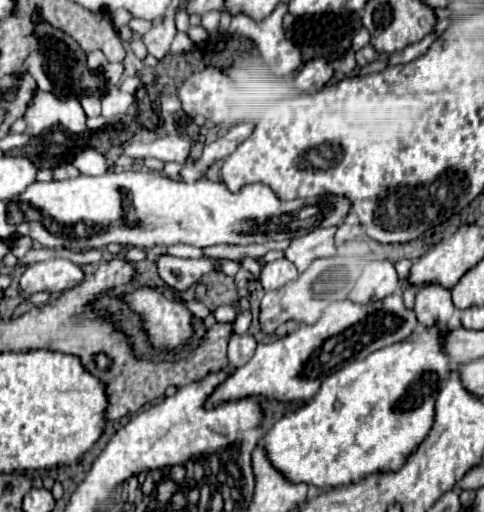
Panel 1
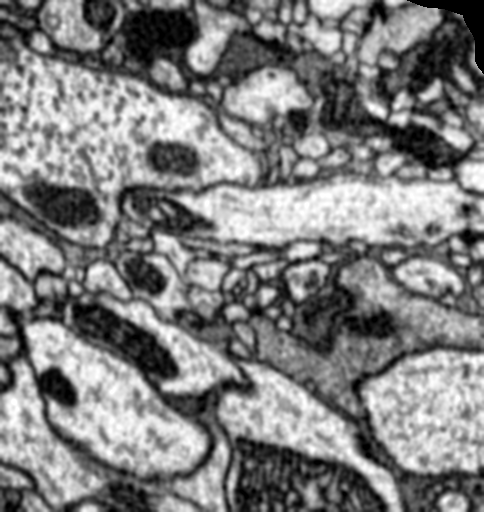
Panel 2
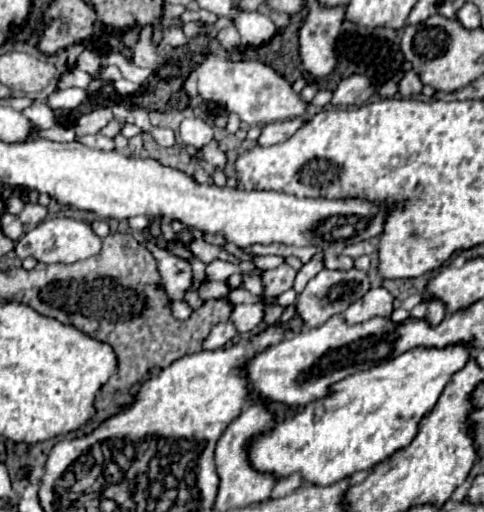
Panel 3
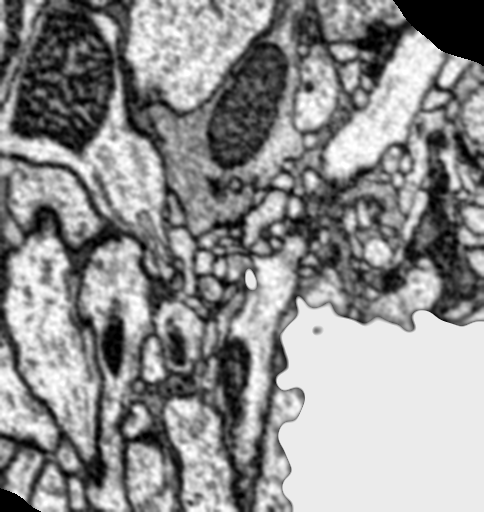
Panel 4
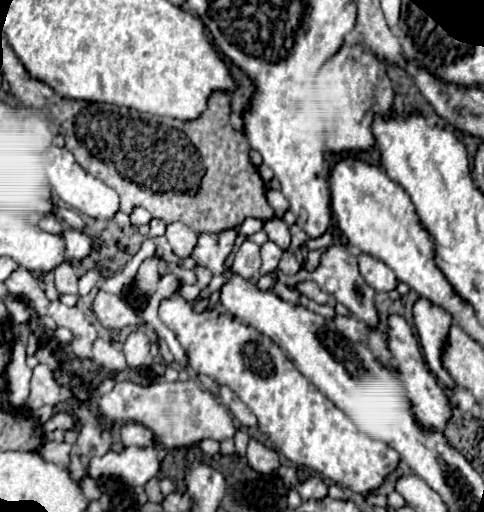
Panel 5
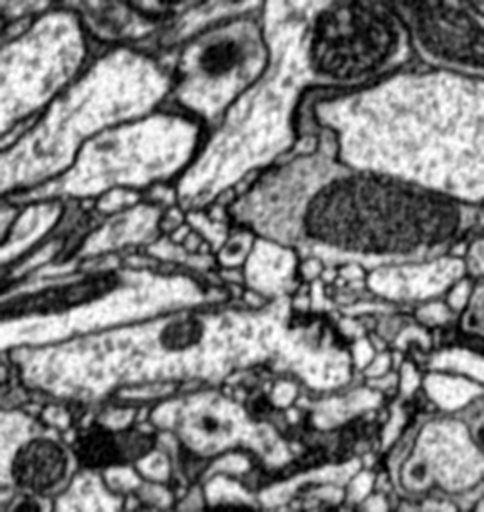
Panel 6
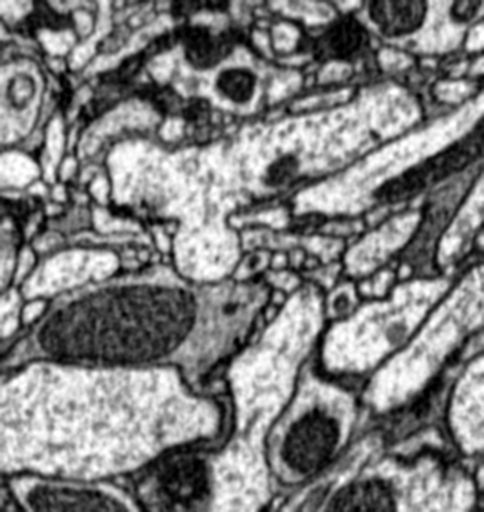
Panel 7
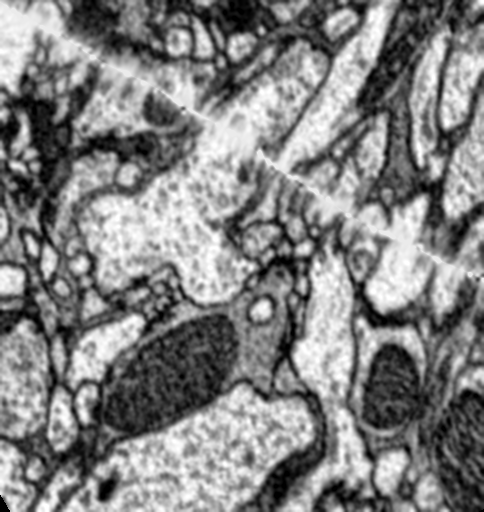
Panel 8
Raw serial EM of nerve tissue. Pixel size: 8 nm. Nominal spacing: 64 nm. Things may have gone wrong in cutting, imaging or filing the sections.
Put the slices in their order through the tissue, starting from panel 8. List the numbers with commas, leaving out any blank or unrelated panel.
8, 7, 6, 5, 4, 3, 2, 1

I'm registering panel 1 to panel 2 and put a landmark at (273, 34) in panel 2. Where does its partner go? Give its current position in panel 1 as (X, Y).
(210, 34)

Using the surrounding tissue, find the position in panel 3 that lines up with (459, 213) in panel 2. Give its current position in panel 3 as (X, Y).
(36, 172)

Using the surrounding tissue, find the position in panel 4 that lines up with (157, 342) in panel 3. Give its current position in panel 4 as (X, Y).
(188, 148)

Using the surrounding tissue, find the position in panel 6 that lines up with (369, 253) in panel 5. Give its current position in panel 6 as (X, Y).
(133, 188)

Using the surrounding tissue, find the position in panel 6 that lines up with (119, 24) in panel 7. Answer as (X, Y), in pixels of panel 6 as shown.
(311, 509)

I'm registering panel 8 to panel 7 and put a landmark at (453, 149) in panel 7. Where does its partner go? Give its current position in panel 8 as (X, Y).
(377, 64)

